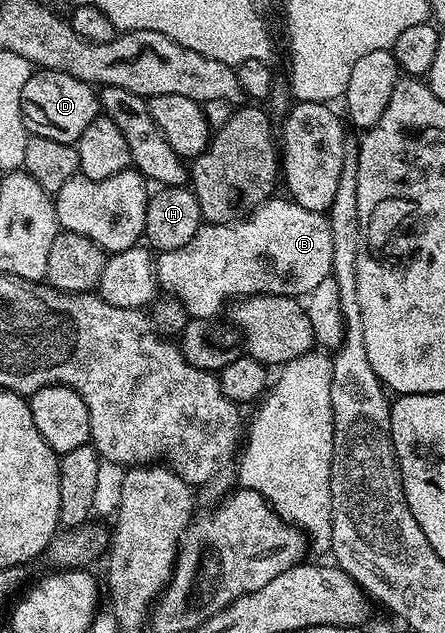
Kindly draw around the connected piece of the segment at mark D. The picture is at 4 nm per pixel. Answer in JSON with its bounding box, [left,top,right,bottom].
[20,71,100,145]

